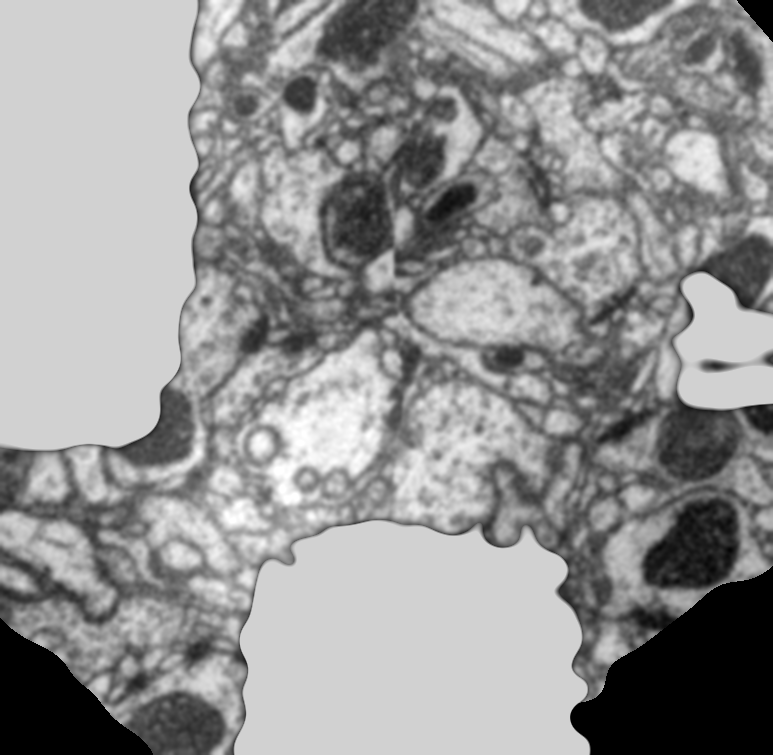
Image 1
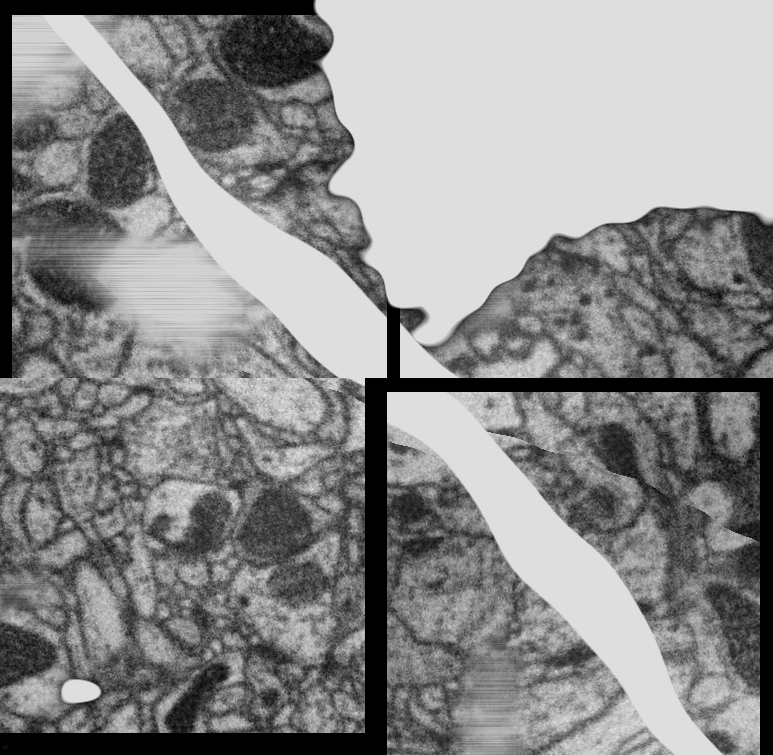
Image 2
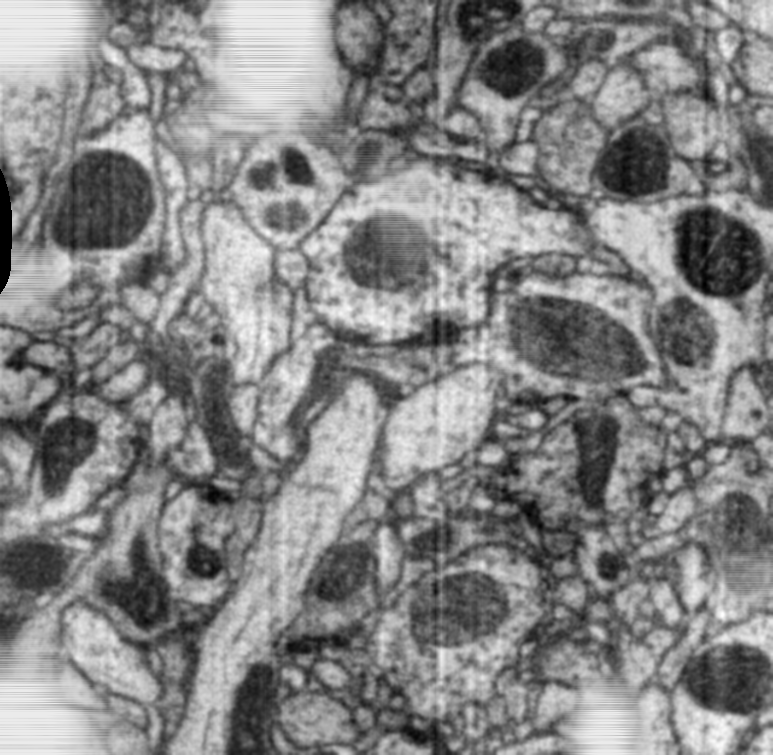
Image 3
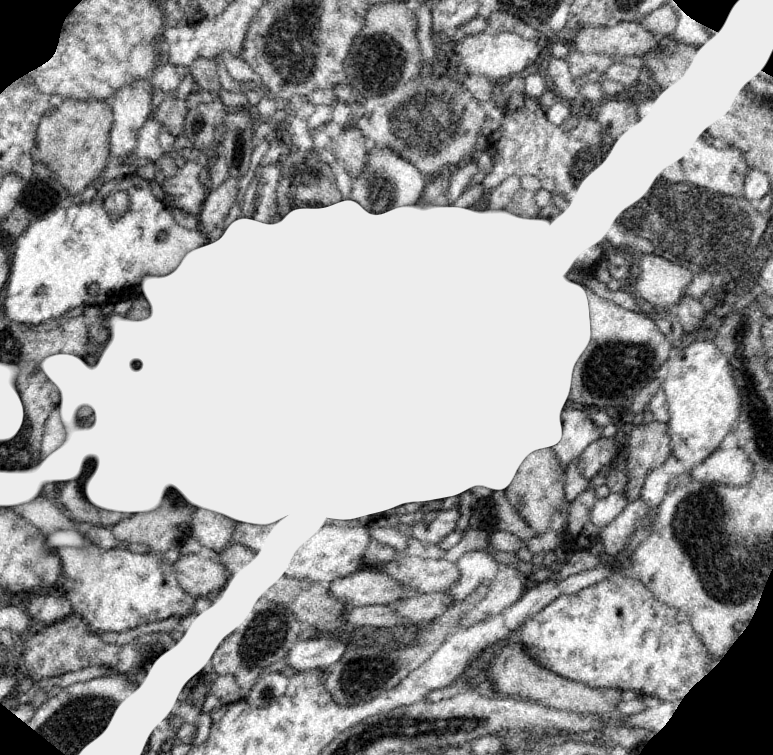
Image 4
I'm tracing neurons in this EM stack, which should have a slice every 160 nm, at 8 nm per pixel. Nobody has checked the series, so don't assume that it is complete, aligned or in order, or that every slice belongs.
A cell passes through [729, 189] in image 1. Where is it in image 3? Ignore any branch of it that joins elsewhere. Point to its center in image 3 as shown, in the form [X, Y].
[746, 415]

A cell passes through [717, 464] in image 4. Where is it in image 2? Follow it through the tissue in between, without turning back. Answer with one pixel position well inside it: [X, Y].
[294, 115]

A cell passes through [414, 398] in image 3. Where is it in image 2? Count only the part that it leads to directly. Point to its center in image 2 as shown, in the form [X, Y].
[269, 387]

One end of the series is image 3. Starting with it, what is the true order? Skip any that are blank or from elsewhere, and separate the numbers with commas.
3, 2, 1, 4

